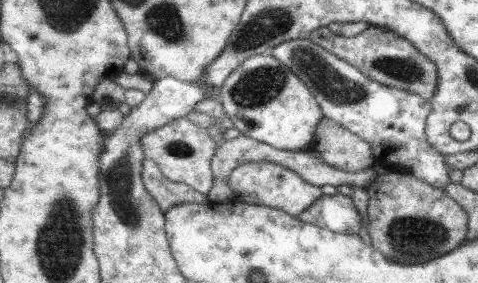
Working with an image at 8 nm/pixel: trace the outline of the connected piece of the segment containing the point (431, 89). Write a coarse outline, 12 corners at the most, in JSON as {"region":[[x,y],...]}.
{"region":[[395,30],[307,38],[371,80],[435,96],[436,66]]}

